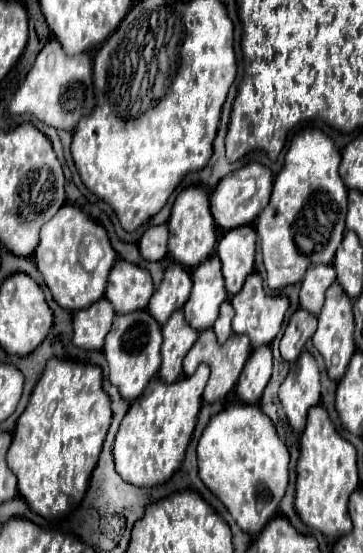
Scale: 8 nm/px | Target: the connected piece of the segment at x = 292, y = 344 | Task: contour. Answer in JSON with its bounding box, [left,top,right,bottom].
[279,309,317,363]

